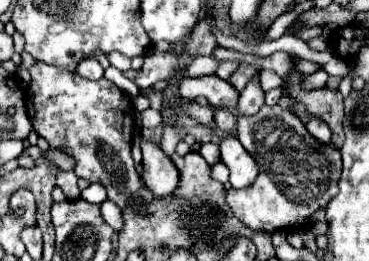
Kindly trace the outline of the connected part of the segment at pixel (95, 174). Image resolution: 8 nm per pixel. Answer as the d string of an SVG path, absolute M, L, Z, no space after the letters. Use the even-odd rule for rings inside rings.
M34 62L30 74L32 74L32 84L30 90L26 92L24 102L34 130L42 138L46 138L52 148L66 148L66 152L76 158L76 168L74 168L76 176L86 178L88 182L100 182L108 192L108 200L112 200L120 210L132 208L136 214L146 214L146 202L134 200L136 194L144 188L144 184L136 172L130 154L132 134L134 134L134 108L128 94L106 78L86 80L76 74L64 74L64 70L56 70L56 66L48 66L46 62Z

